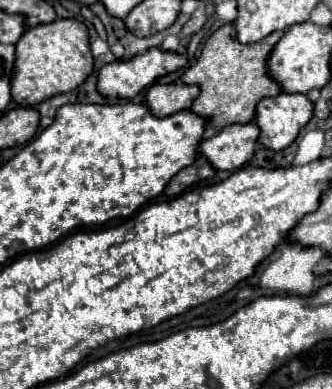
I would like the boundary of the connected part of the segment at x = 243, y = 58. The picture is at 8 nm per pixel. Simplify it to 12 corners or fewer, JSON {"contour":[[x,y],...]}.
{"contour":[[225,23],[181,77],[201,87],[191,111],[205,137],[255,121],[281,93],[267,59],[285,31],[237,41]]}

